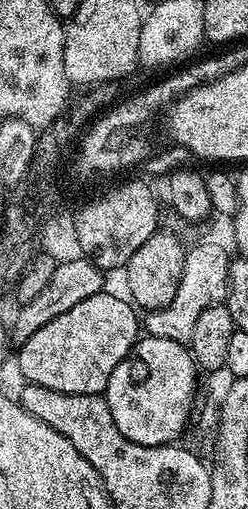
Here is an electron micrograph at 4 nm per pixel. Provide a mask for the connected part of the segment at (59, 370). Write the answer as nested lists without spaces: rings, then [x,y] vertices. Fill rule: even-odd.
[[[101,292],[82,300],[70,312],[54,316],[19,347],[25,383],[67,394],[103,395],[118,364],[132,351],[142,330],[138,310],[127,297]],[[137,314],[137,318],[136,318]],[[137,333],[137,334],[136,334]]]

